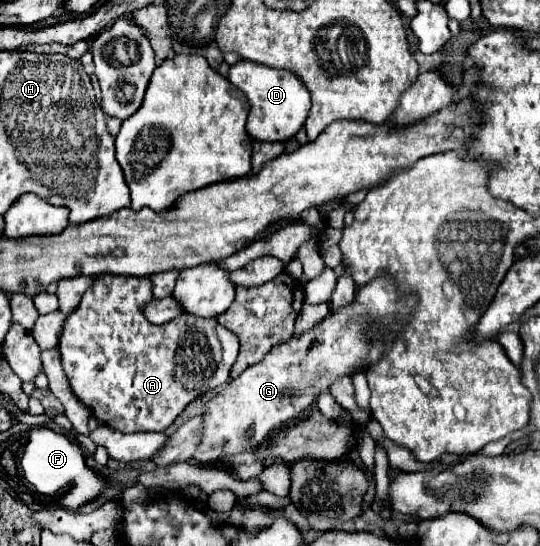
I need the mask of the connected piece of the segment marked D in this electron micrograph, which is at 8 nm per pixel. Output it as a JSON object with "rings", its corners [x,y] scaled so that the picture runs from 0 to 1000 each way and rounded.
{"rings":[[[448,108],[426,123],[422,145],[430,156],[437,156],[459,178],[463,203],[459,203],[456,240],[470,258],[519,258],[519,262],[526,262],[526,258],[541,255],[556,240],[556,233],[563,229],[567,211],[574,203],[574,170],[552,148],[552,141],[541,137],[537,130],[504,126],[504,123]]]}

